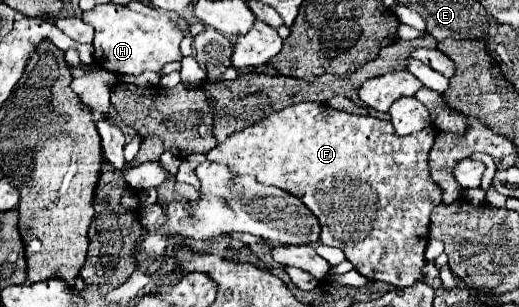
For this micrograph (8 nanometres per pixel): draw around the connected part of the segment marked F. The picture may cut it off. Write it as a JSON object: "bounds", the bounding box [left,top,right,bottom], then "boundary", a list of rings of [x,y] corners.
{"bounds":[207,103,443,287],"boundary":[[[297,103],[275,113],[253,127],[229,135],[207,153],[209,161],[227,165],[237,175],[251,175],[263,185],[273,185],[299,197],[321,223],[321,243],[341,247],[347,261],[367,279],[387,281],[395,287],[409,287],[423,277],[425,249],[430,215],[435,198],[443,192],[432,180],[429,152],[435,141],[435,129],[425,127],[411,135],[395,135],[391,121],[351,115],[331,109],[325,103]]]}

